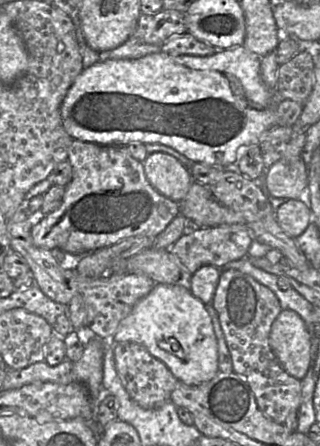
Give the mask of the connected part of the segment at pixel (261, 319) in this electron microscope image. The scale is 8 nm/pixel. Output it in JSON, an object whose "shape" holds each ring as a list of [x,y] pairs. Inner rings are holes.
{"shape":[[[236,269],[221,270],[220,279],[211,302],[218,313],[219,322],[233,362],[233,372],[240,375],[252,389],[259,409],[276,423],[284,424],[292,411],[298,411],[302,401],[301,381],[288,374],[279,363],[270,345],[270,331],[282,308],[275,293],[252,276]]]}

